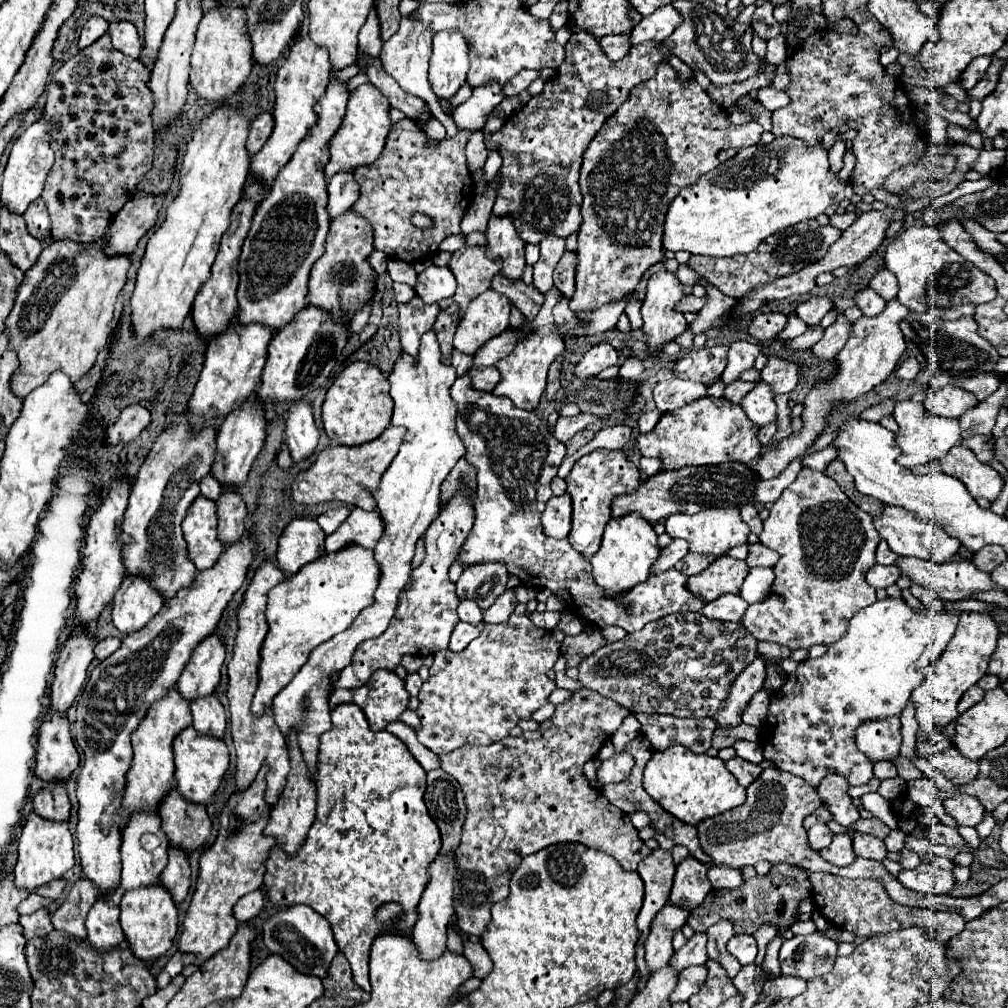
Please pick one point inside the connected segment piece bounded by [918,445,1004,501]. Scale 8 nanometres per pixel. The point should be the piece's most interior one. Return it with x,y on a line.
981,480

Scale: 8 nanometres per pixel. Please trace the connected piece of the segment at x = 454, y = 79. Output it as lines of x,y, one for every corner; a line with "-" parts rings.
458,29
438,31
432,41
430,73
428,81
432,91
450,99
466,83
468,73
468,45
464,35

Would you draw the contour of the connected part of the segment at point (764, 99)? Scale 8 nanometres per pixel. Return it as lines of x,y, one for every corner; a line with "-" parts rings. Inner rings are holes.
768,85
768,87
764,87
764,89
758,89
756,91
758,95
758,101
766,107
766,109
776,109
776,107
782,107
784,103
788,103
788,97
786,97
786,93
784,91
778,91
778,89
774,89
772,85

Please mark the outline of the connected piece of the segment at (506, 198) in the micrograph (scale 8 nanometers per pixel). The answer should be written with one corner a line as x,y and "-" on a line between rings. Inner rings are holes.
574,33
564,49
566,57
558,67
556,75
546,81
542,93
534,95
516,115
510,115
500,127
500,131
484,139
486,149
496,151
502,157
502,167
498,173
500,181
492,213
498,217
512,217
520,239
532,245
538,245
544,239
544,233
552,233
566,239
572,233
580,231
582,193
578,189
578,171
582,165
582,155
592,137
598,133
600,125
604,125
604,121
608,119
608,115
612,115
628,99
632,87
652,77
652,73
656,73
656,65
668,59
672,45
660,47
652,45
652,41
646,41
634,45
628,57
616,63
608,61
604,53
600,53
600,45
596,45
596,37
592,37
590,33

